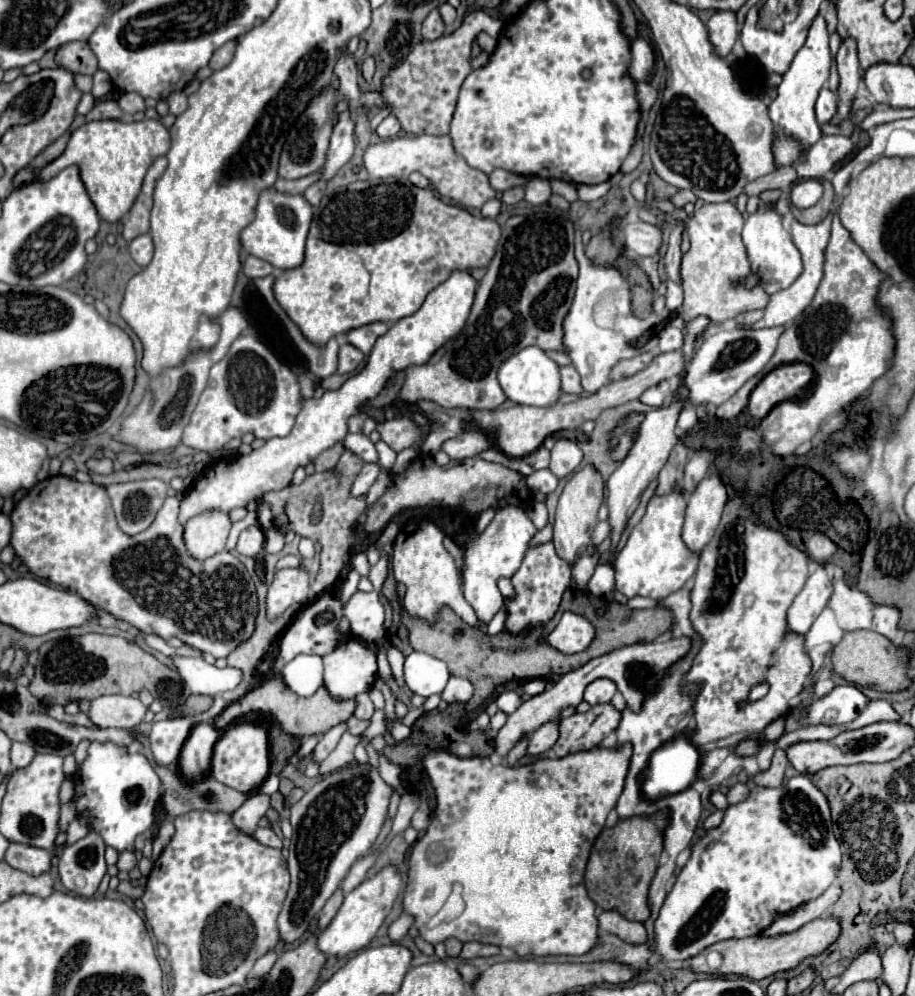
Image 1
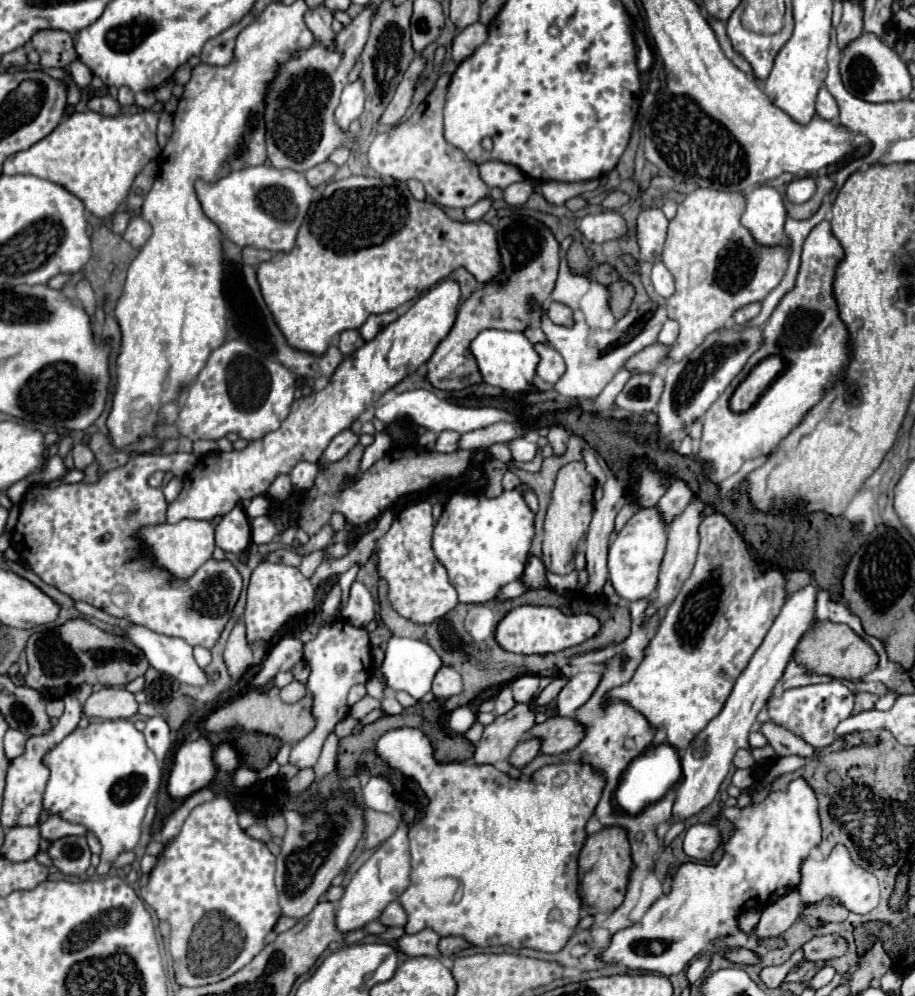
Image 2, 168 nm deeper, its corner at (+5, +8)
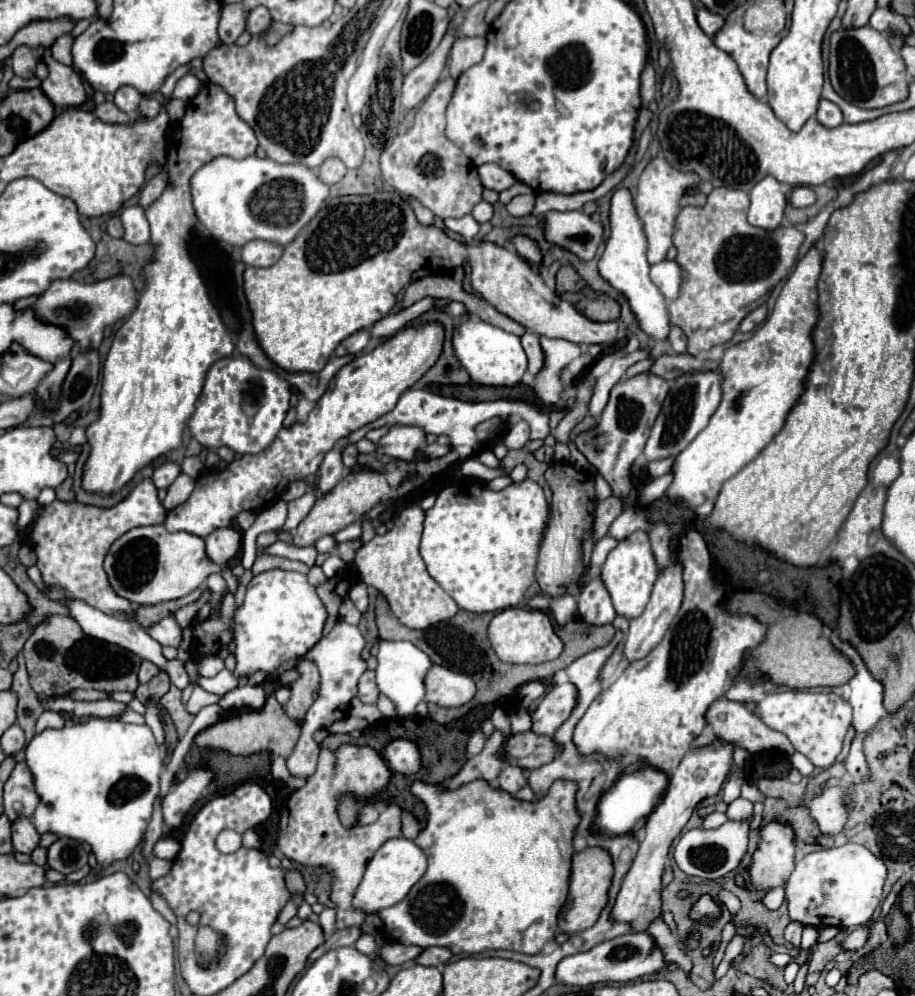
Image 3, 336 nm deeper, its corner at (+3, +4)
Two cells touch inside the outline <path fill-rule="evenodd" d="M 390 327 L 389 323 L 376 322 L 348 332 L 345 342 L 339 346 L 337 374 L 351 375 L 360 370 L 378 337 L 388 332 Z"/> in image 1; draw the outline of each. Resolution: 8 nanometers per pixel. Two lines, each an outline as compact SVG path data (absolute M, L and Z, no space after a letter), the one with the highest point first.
M384 322L360 326L358 329L352 329L352 331L345 335L345 343L354 345L354 347L360 349L361 353L364 353L364 356L367 357L370 350L373 349L378 337L388 332L390 327L391 324Z
M342 342L339 346L337 374L353 374L360 370L360 367L365 360L366 356L364 356L364 353L361 353L360 349L357 349L354 345Z

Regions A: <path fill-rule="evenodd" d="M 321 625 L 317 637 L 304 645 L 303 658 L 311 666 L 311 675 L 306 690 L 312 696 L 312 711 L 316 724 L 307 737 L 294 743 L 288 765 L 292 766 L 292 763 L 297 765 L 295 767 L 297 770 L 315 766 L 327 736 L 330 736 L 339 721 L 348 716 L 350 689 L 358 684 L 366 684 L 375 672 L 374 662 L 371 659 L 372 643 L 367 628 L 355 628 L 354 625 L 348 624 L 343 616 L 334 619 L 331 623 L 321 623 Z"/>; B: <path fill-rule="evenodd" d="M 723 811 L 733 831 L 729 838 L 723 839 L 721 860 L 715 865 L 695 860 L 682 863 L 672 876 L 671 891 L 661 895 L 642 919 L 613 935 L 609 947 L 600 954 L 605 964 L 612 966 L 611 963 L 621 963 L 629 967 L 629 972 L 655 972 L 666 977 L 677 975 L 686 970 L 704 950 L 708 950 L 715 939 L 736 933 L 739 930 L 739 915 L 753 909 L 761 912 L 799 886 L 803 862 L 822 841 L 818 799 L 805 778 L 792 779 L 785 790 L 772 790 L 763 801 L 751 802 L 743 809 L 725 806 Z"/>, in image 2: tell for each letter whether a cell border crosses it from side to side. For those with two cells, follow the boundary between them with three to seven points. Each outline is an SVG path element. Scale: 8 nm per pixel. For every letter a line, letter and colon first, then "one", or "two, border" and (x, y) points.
A: one
B: one

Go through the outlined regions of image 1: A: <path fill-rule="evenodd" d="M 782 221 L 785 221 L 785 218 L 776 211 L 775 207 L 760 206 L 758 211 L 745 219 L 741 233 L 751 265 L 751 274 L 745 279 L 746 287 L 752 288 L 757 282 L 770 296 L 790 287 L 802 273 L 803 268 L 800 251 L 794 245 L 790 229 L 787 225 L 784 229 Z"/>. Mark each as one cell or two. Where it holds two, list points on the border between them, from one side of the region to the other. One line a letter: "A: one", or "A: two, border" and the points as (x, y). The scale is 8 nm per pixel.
A: one

